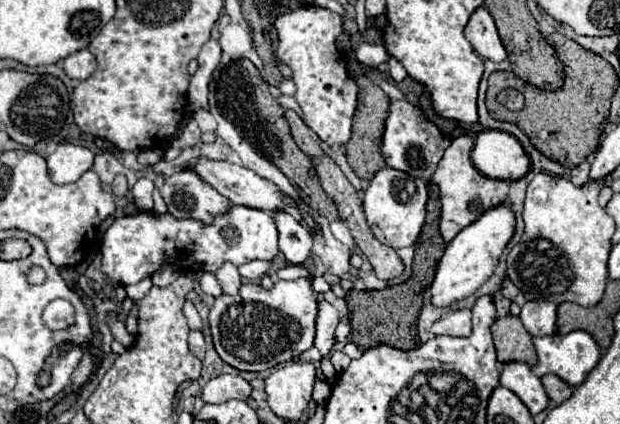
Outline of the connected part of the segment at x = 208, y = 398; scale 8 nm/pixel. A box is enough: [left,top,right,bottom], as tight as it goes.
[201,374,249,404]

